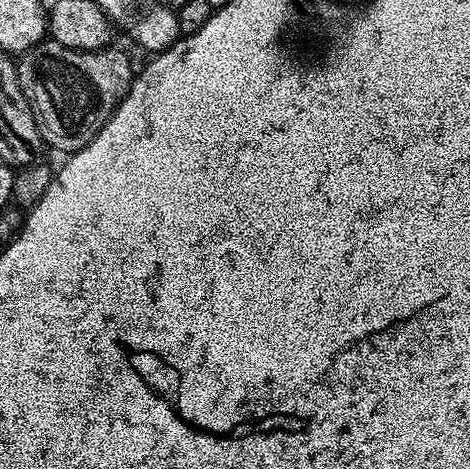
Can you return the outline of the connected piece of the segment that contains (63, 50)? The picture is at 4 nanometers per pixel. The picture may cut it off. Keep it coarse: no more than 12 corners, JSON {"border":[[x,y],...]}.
{"border":[[45,40],[16,74],[45,147],[81,150],[132,87],[116,49]]}

